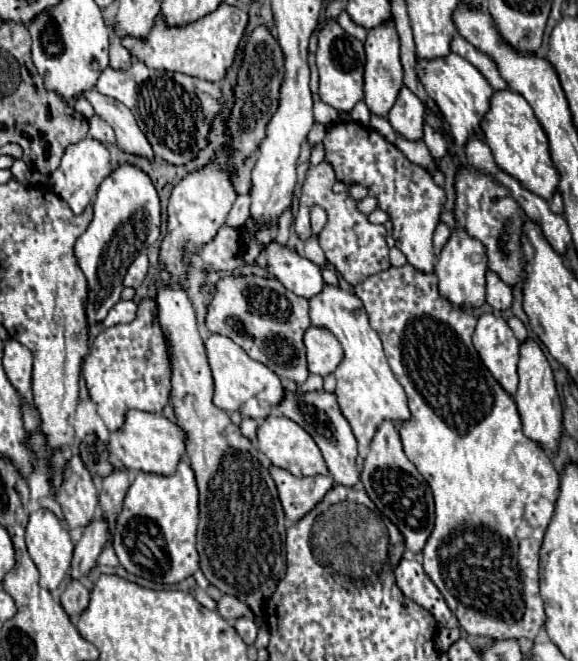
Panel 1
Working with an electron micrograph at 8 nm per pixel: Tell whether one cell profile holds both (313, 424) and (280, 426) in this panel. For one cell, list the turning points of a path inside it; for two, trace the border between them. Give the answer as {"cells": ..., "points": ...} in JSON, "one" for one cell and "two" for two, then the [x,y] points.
{"cells":"two","points":[[275,412],[289,417],[289,419],[295,421],[297,425],[303,427],[311,435],[312,440],[315,441],[320,452],[323,454],[330,476]]}

